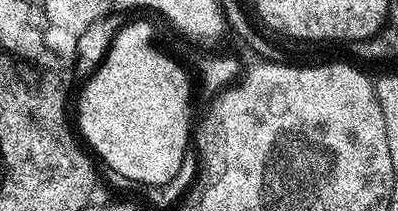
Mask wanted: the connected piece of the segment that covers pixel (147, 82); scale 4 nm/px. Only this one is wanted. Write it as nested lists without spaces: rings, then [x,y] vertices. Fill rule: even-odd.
[[[130,22],[118,35],[114,38],[114,43],[110,46],[110,51],[106,54],[106,59],[98,66],[98,71],[91,76],[86,82],[86,87],[82,90],[82,99],[78,102],[78,122],[76,118],[76,126],[80,131],[81,137],[86,137],[85,145],[100,159],[110,170],[115,170],[122,178],[127,178],[130,182],[139,182],[145,188],[161,187],[168,185],[169,182],[176,176],[184,167],[187,161],[186,149],[191,149],[192,146],[192,122],[190,126],[190,82],[186,79],[186,74],[182,71],[182,66],[174,58],[169,58],[160,47],[154,43],[154,30],[146,22]]]

